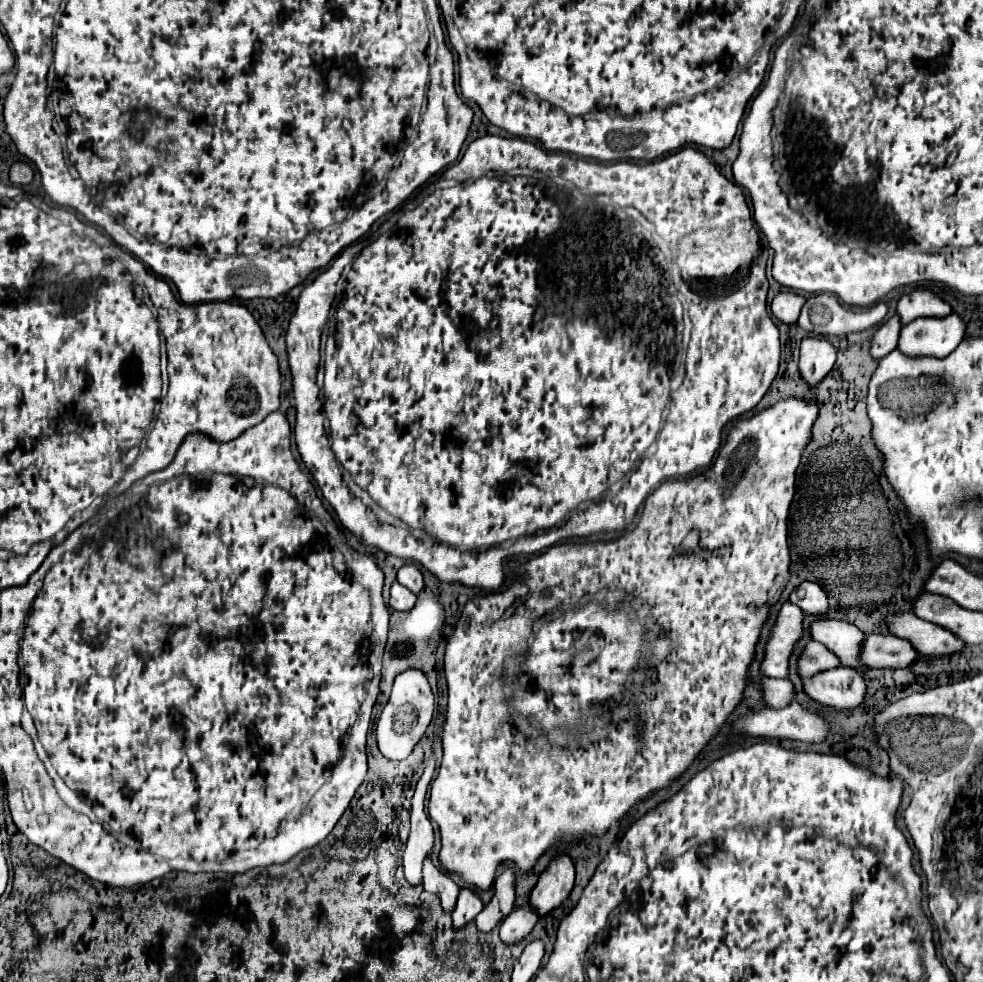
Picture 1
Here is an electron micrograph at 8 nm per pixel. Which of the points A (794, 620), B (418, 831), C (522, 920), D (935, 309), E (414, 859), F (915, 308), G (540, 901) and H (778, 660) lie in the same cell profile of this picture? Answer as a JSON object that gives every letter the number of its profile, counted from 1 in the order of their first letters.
{"A":1,"B":2,"C":3,"D":4,"E":2,"F":4,"G":5,"H":1}

